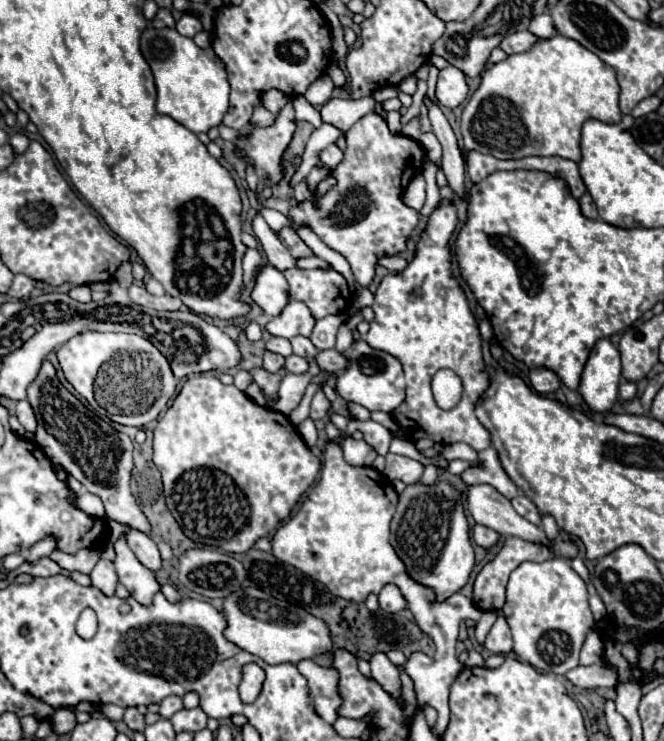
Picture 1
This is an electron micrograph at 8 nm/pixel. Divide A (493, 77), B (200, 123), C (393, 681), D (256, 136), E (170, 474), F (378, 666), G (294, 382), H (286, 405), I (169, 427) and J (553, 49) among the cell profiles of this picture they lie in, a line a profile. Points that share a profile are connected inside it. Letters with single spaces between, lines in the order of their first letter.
A J
B
C F
D
E I
G H

